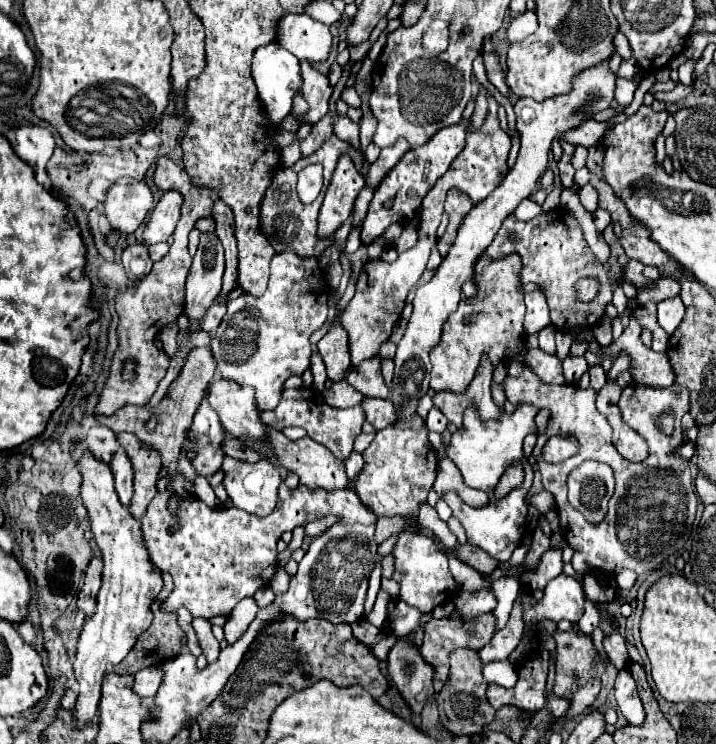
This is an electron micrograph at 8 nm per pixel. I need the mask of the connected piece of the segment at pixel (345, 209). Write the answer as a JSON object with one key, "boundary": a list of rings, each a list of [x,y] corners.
{"boundary":[[[340,157],[332,183],[318,215],[318,237],[330,239],[352,213],[358,193],[364,189],[364,177],[356,171],[350,157]]]}

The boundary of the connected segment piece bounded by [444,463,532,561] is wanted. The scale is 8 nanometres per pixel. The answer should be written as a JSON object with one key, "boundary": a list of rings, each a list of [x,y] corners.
{"boundary":[[[524,463],[524,483],[516,489],[512,489],[504,499],[494,501],[490,499],[490,503],[486,507],[470,507],[466,505],[462,499],[458,499],[456,493],[448,493],[444,495],[444,501],[448,503],[448,507],[452,509],[452,515],[462,523],[462,527],[466,529],[466,537],[470,545],[482,547],[488,555],[492,555],[496,561],[510,561],[514,549],[522,543],[524,539],[524,523],[526,523],[526,515],[528,509],[524,505],[526,493],[532,487],[532,467],[528,463]]]}

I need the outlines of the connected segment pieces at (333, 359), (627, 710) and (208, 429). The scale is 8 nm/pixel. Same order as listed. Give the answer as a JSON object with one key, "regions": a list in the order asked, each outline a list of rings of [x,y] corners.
{"regions":[[[[340,317],[334,319],[330,331],[320,339],[318,351],[326,363],[328,377],[332,381],[340,381],[350,371],[350,355],[348,355],[348,331],[342,327]]],[[[626,669],[618,671],[616,677],[616,703],[630,725],[640,727],[640,723],[644,723],[644,705],[640,703],[636,683]]],[[[204,397],[188,433],[190,443],[196,447],[196,457],[190,459],[196,475],[212,477],[220,469],[222,455],[224,455],[220,443],[224,441],[224,437],[226,435],[222,423]]]]}

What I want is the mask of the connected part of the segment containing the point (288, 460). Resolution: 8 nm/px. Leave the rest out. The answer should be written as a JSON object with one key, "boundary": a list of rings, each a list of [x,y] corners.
{"boundary":[[[268,427],[268,441],[274,451],[276,451],[276,461],[298,473],[300,477],[300,483],[308,485],[308,487],[324,487],[324,489],[344,489],[346,483],[348,483],[348,477],[346,477],[346,469],[344,469],[344,463],[340,459],[336,459],[332,455],[332,451],[328,451],[324,445],[316,443],[314,439],[310,437],[302,437],[298,441],[292,441],[288,437],[284,437],[282,431],[276,431],[272,427]]]}

